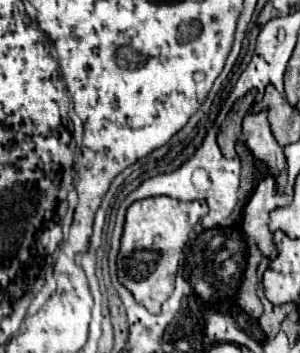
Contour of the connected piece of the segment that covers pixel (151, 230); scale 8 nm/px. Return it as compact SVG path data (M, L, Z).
M154 196L134 202L126 212L122 246L118 254L118 280L152 314L160 312L162 302L172 294L184 246L194 226L208 214L204 200L182 202L168 196Z

